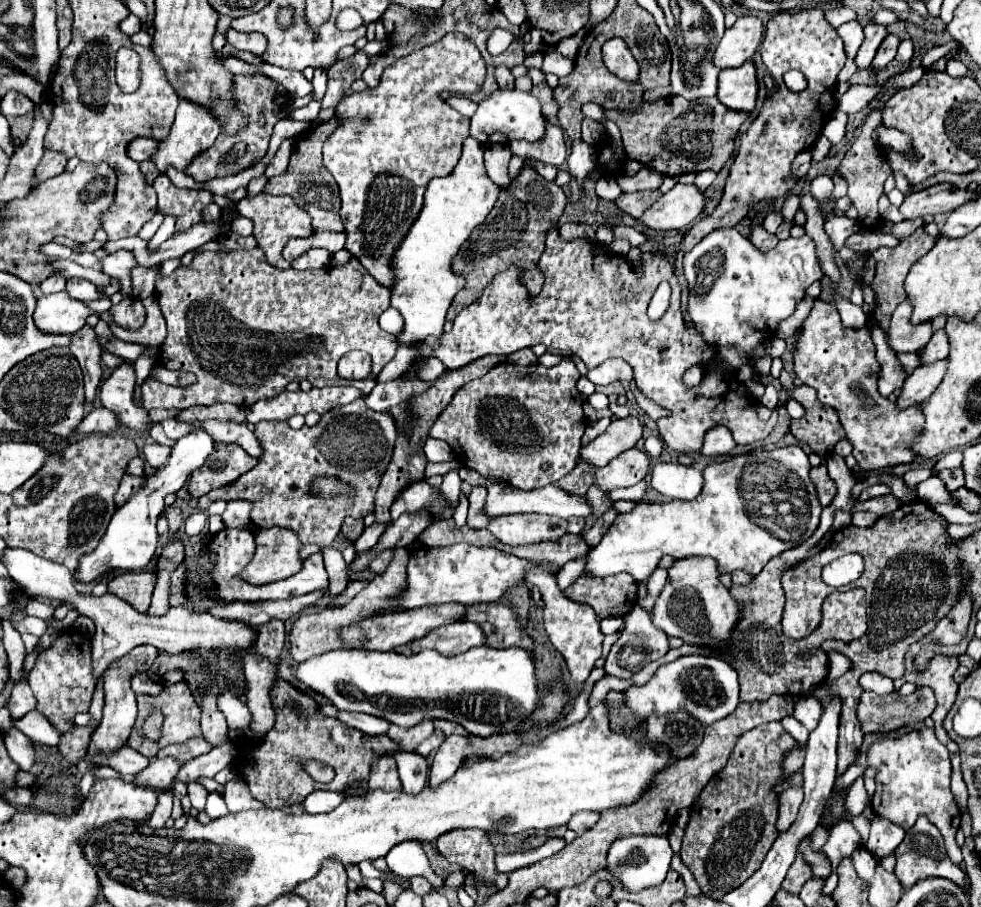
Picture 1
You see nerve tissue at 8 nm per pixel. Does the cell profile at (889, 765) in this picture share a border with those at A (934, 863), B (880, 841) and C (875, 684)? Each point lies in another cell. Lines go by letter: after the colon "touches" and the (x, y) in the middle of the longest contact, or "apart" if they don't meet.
A: touches (941, 836)
B: touches (891, 822)
C: apart

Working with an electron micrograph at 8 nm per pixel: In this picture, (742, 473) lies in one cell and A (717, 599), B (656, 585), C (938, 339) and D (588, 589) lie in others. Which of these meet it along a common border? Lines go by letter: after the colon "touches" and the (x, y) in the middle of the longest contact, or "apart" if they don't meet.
A: touches (702, 556)
B: touches (651, 574)
C: apart
D: touches (611, 575)

